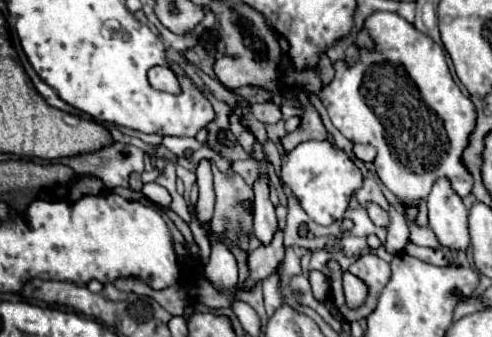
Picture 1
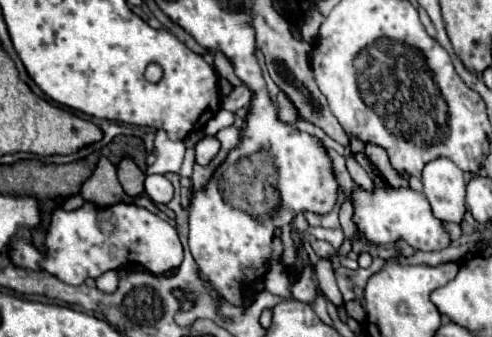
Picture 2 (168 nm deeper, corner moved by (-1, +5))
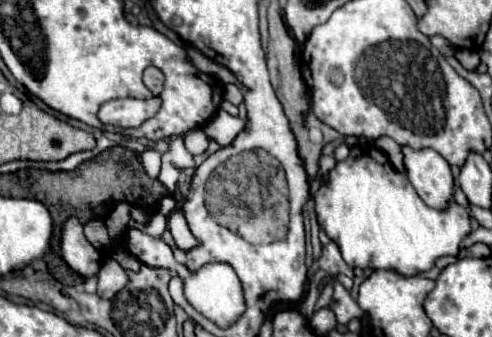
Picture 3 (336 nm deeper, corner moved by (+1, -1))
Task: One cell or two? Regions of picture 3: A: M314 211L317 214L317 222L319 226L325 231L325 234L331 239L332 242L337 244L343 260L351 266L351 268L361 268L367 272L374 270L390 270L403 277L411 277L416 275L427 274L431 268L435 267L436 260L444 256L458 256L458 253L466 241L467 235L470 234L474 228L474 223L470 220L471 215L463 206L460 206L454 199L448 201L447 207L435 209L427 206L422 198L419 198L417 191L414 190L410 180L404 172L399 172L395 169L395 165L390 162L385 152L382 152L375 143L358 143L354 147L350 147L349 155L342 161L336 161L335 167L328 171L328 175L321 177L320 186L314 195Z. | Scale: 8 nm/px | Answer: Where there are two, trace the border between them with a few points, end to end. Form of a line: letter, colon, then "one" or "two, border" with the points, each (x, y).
A: one

